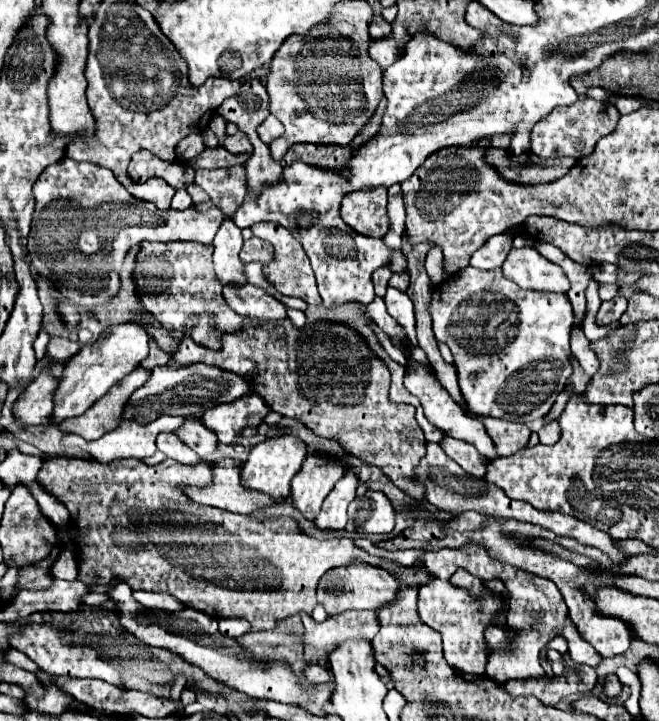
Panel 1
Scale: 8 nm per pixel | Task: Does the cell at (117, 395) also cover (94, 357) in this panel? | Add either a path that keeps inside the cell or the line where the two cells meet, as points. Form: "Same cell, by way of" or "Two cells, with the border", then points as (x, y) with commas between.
Two cells, with the border (68, 419), (85, 413), (115, 383), (118, 383), (129, 373), (132, 373), (133, 369), (136, 369), (141, 364)

